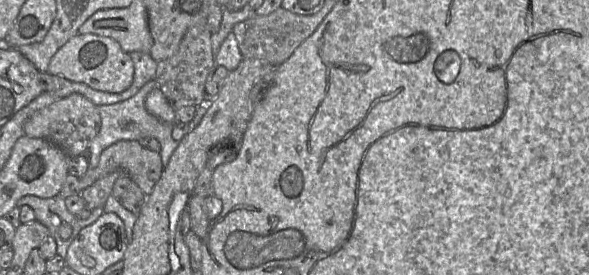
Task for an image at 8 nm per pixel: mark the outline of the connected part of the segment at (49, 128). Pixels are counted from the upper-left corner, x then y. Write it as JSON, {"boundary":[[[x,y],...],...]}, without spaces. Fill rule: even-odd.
{"boundary":[[[73,93],[34,112],[25,121],[24,134],[51,142],[71,158],[79,156],[88,151],[90,142],[101,128],[98,107],[85,96]]]}

